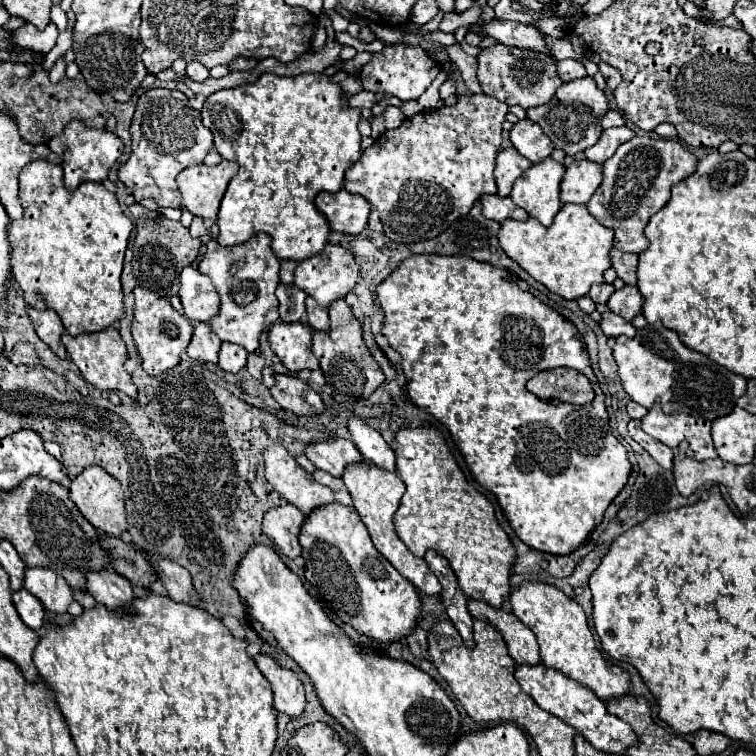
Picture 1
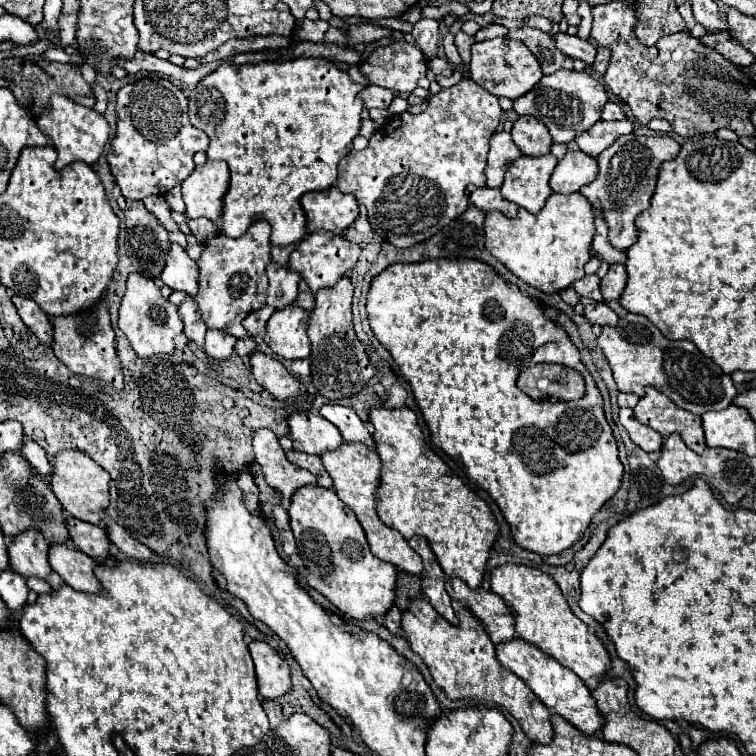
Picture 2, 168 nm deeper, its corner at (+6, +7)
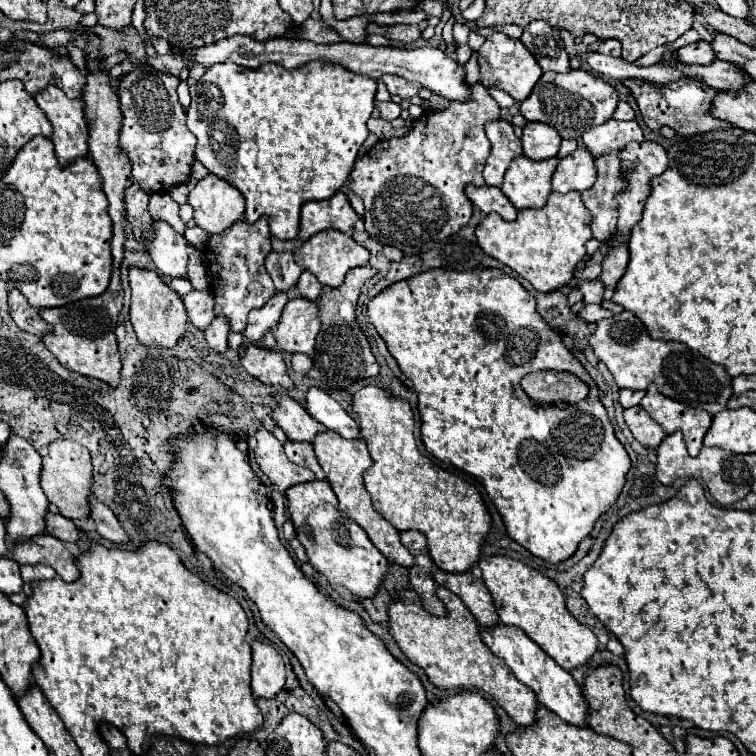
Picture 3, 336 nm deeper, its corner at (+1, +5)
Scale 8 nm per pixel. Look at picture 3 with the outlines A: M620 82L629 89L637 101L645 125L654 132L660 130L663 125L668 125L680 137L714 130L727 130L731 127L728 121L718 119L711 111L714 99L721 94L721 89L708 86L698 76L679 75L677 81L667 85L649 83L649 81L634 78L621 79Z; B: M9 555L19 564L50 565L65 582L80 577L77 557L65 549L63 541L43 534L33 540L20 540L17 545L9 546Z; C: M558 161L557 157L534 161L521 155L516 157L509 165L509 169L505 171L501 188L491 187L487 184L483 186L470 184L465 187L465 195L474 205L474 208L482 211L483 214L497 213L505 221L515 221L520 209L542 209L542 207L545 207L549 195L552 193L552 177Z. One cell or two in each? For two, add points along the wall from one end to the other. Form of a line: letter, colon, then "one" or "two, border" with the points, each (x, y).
A: one
B: one
C: two, border (500, 188), (500, 191), (518, 209)

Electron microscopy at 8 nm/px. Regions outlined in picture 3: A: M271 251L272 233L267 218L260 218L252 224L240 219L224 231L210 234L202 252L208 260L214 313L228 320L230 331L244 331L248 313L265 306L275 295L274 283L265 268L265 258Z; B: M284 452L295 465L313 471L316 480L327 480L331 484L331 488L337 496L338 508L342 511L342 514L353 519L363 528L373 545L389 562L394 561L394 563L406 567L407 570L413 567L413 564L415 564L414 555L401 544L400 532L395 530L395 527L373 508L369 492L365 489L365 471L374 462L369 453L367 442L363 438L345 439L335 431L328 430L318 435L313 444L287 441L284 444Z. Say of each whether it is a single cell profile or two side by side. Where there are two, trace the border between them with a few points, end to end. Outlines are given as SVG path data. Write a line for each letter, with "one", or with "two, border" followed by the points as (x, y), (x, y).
A: one
B: two, border (313, 444), (314, 455), (325, 473), (326, 479)

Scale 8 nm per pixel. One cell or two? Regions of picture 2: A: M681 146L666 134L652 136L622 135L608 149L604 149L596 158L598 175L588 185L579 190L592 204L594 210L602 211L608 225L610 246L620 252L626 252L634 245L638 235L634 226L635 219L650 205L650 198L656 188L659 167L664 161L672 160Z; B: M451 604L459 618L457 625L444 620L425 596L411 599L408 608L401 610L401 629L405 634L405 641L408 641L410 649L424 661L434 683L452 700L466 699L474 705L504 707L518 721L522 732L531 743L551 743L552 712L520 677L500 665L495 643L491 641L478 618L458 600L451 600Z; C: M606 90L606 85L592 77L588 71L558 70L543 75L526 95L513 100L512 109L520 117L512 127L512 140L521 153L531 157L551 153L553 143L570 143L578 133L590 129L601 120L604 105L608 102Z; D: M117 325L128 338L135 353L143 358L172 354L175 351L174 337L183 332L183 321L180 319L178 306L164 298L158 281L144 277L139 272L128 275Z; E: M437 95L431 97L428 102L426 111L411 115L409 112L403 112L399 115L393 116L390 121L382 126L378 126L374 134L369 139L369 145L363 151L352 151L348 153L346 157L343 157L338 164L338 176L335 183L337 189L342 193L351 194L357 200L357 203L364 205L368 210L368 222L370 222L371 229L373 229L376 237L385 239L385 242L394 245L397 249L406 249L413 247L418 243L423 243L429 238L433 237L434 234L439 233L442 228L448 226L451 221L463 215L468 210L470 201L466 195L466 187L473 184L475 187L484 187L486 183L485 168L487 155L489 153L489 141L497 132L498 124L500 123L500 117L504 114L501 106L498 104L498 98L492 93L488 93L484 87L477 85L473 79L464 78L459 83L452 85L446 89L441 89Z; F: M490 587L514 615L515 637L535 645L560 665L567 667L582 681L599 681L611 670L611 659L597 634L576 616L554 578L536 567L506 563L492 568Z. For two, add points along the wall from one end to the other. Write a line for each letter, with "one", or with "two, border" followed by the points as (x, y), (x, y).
A: one
B: one
C: two, border (520, 116), (535, 116), (547, 128), (553, 142)
D: one
E: one
F: one

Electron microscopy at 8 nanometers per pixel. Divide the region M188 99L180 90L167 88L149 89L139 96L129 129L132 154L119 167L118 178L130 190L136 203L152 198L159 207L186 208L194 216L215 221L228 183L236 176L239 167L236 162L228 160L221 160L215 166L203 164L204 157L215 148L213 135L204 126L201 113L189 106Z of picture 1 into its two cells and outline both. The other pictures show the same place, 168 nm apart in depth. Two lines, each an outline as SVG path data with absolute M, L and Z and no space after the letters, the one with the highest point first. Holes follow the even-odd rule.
M167 88L149 89L139 96L129 129L132 154L119 167L118 172L118 178L130 190L136 203L152 198L159 207L182 209L181 194L176 183L177 174L189 166L203 164L204 157L215 148L211 130L204 126L201 113L189 106L188 99L180 90Z
M221 160L215 166L197 164L177 174L182 207L194 216L216 220L228 183L238 172L238 164Z

